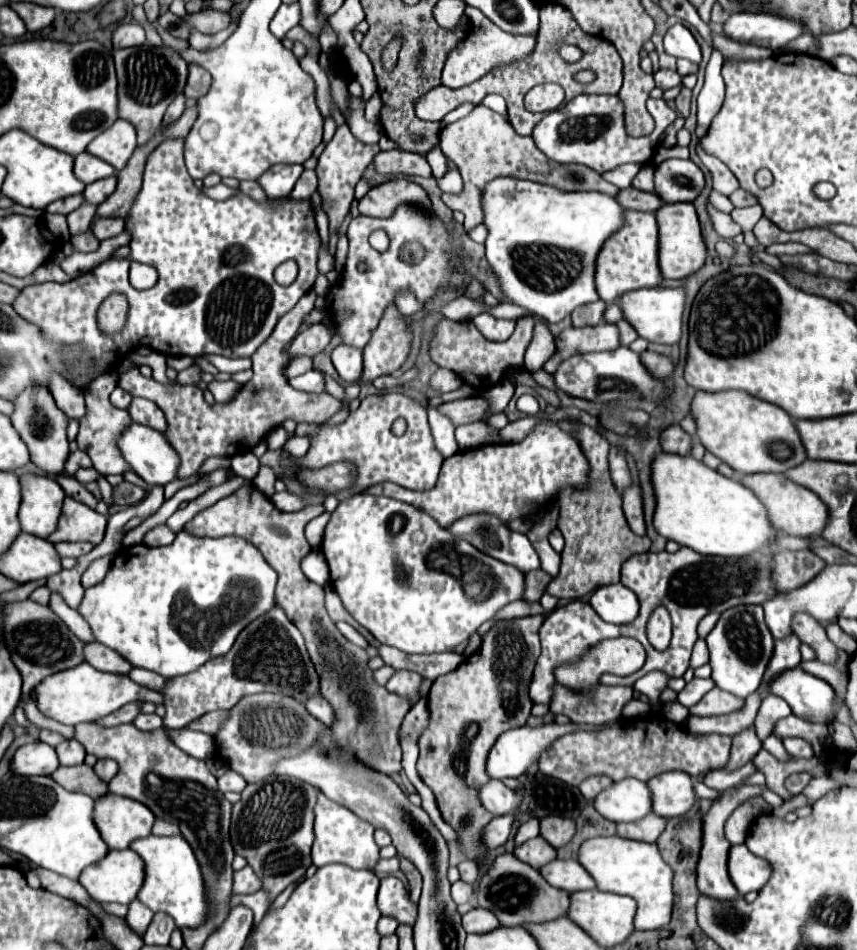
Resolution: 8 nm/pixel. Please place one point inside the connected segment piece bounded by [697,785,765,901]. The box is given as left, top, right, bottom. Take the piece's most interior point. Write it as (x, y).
(712, 878)

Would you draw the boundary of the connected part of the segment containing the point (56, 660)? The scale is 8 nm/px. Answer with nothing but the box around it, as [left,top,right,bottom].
[5,599,85,693]

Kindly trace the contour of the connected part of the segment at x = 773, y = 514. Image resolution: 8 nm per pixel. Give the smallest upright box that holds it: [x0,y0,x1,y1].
[739,473,827,537]

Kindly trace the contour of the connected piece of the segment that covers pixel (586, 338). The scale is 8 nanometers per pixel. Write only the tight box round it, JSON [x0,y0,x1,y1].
[543,323,619,373]

